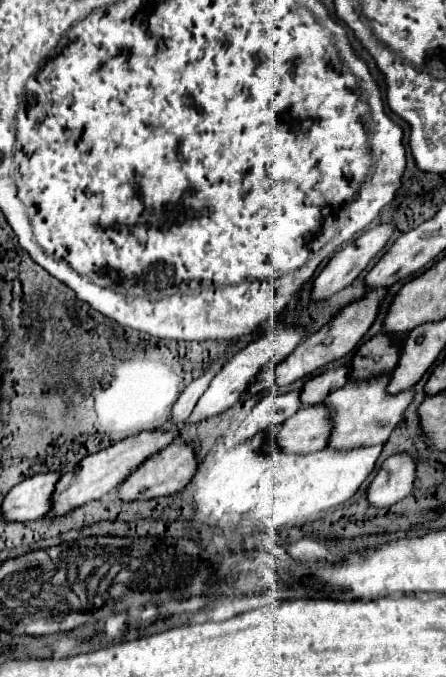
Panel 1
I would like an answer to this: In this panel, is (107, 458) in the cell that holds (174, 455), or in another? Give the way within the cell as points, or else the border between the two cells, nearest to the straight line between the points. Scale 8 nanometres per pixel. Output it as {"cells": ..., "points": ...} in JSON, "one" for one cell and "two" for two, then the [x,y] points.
{"cells":"two","points":[[128,477],[135,473],[136,469],[139,469],[140,465],[143,465],[150,457],[155,456],[162,449],[168,448],[168,445],[180,440]]}

